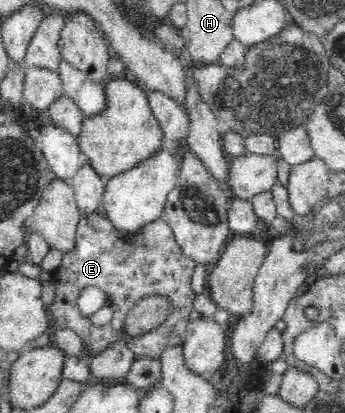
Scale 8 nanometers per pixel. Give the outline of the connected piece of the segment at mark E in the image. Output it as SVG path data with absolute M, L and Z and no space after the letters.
M99 209L90 215L82 215L81 220L78 220L74 250L63 254L62 265L52 274L56 298L48 307L48 312L58 328L64 326L73 329L74 334L81 340L84 353L90 353L89 357L92 357L121 337L119 330L123 325L122 320L134 302L142 300L146 294L168 296L172 300L172 312L168 316L168 321L158 326L157 330L130 338L127 343L135 359L159 358L164 348L181 346L184 342L189 323L188 316L196 296L191 286L195 265L193 259L181 252L174 234L161 217L144 223L138 232L122 232L107 219L106 212Z

